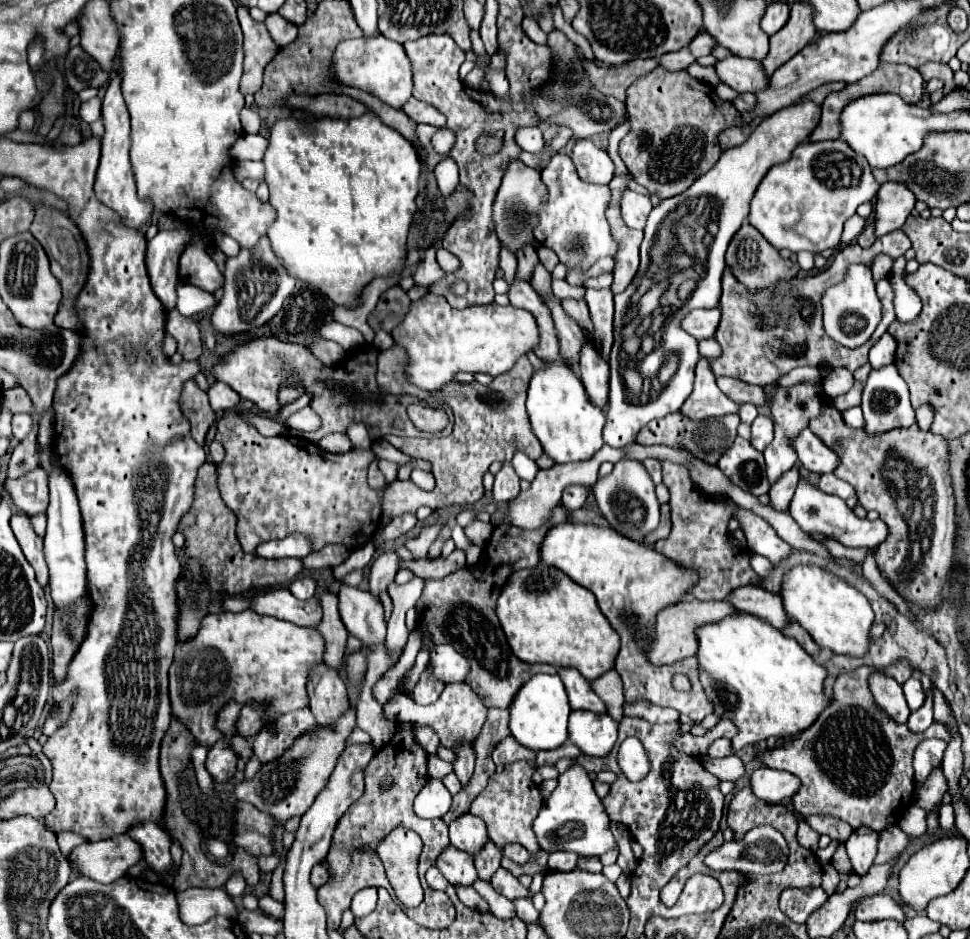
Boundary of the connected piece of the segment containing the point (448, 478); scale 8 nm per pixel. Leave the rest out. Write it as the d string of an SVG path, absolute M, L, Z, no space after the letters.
M398 345L390 347L388 351L382 351L378 355L378 385L384 393L390 395L414 395L420 401L428 403L442 403L448 405L454 413L454 431L448 437L438 439L410 439L410 437L396 437L396 435L384 435L388 443L392 443L396 449L400 449L406 455L414 455L420 459L426 459L432 463L432 473L436 479L434 491L424 491L412 481L394 481L384 493L384 507L382 515L396 517L404 511L416 511L420 505L440 509L442 505L472 505L484 495L482 477L488 471L490 463L494 461L510 461L514 455L514 449L522 449L532 459L538 459L542 453L542 445L538 437L534 437L530 419L524 407L526 401L526 389L532 373L532 365L528 357L520 357L516 365L506 373L498 375L488 387L480 383L450 383L446 389L438 393L426 393L406 381L404 375L406 367L406 351Z

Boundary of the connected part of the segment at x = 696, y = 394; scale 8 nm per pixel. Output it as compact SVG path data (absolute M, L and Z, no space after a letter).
M700 359L696 365L694 391L682 405L680 413L690 421L704 421L708 417L738 413L738 403L730 401L716 385L714 373L706 365L706 359Z

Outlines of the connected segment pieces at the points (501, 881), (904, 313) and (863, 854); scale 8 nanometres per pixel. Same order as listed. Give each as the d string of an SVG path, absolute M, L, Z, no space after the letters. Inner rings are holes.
M500 867L500 869L492 875L490 881L492 881L492 887L494 887L500 895L508 897L510 901L512 901L512 899L518 899L518 897L528 897L528 895L530 895L528 889L522 887L522 885L518 883L518 879L516 879L508 869L504 869L504 867Z
M898 257L894 261L894 269L890 273L890 281L894 283L894 307L896 307L896 317L898 321L906 323L906 321L912 321L918 313L920 313L920 297L904 283L904 265L906 265L906 259L904 257Z
M862 825L850 835L850 839L846 841L846 851L852 861L854 873L864 875L870 869L876 857L876 845L878 845L878 833L874 829L868 829L866 825Z

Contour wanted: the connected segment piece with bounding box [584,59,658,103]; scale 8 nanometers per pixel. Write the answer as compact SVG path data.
M634 59L620 67L598 67L594 61L584 61L584 69L590 83L604 95L614 95L618 101L626 101L626 89L642 75L658 67L658 59Z

